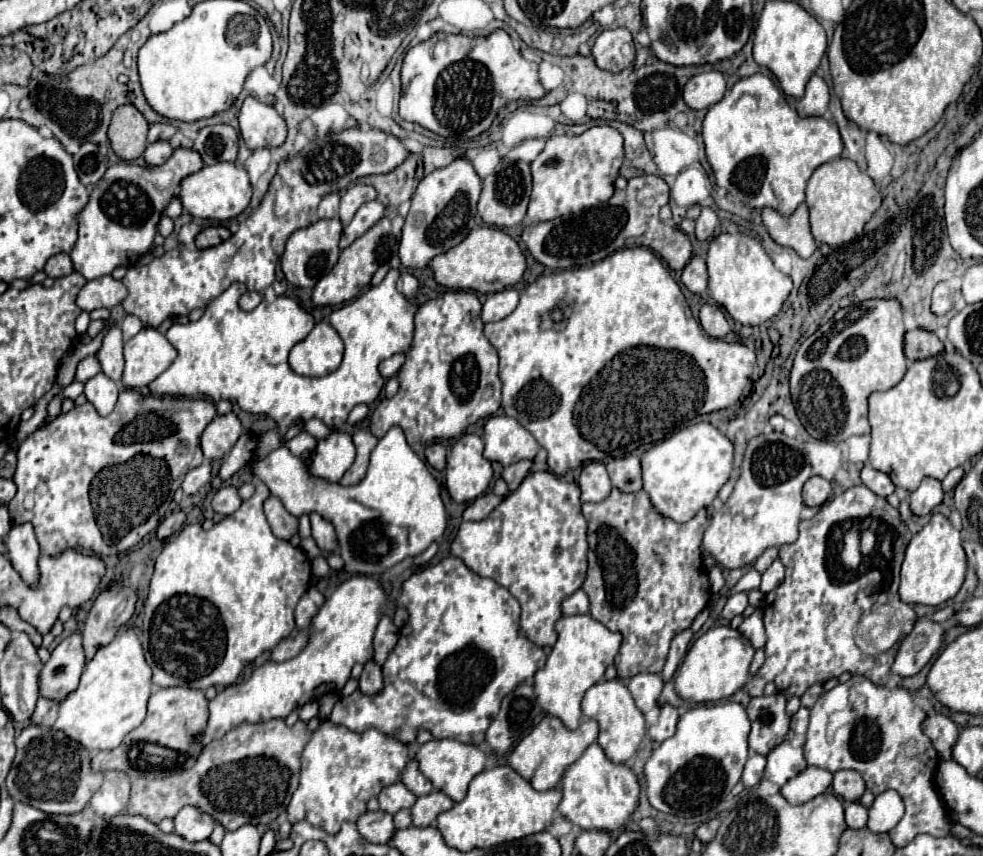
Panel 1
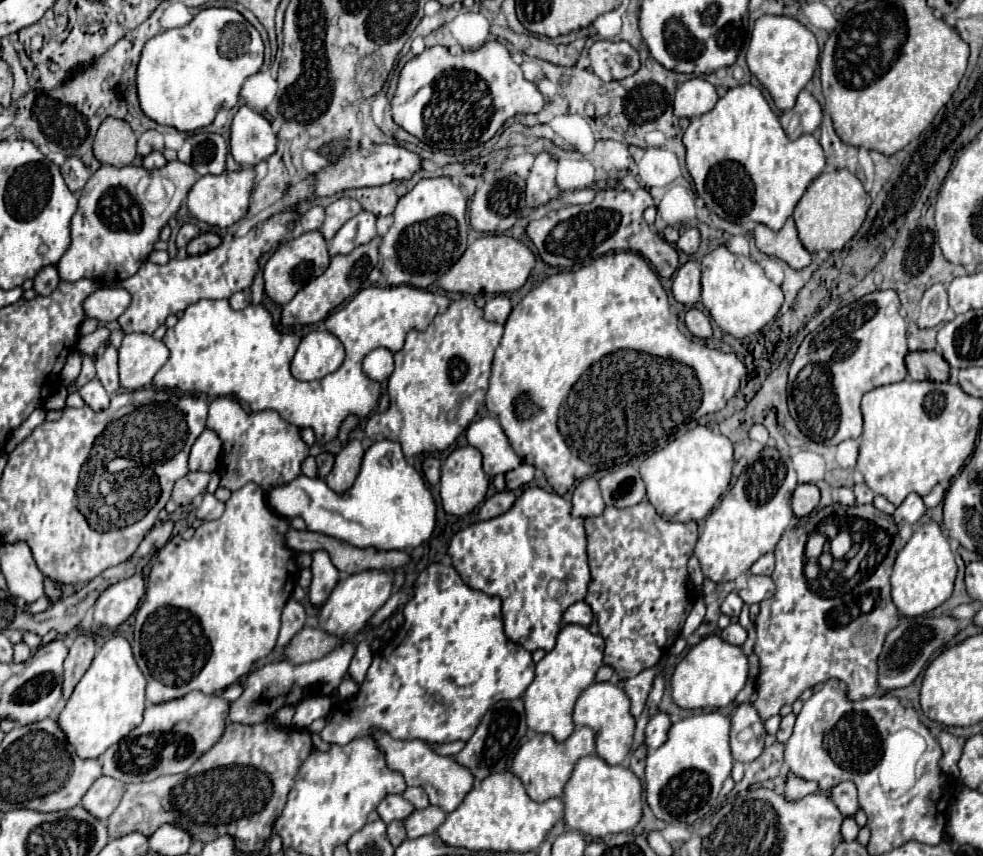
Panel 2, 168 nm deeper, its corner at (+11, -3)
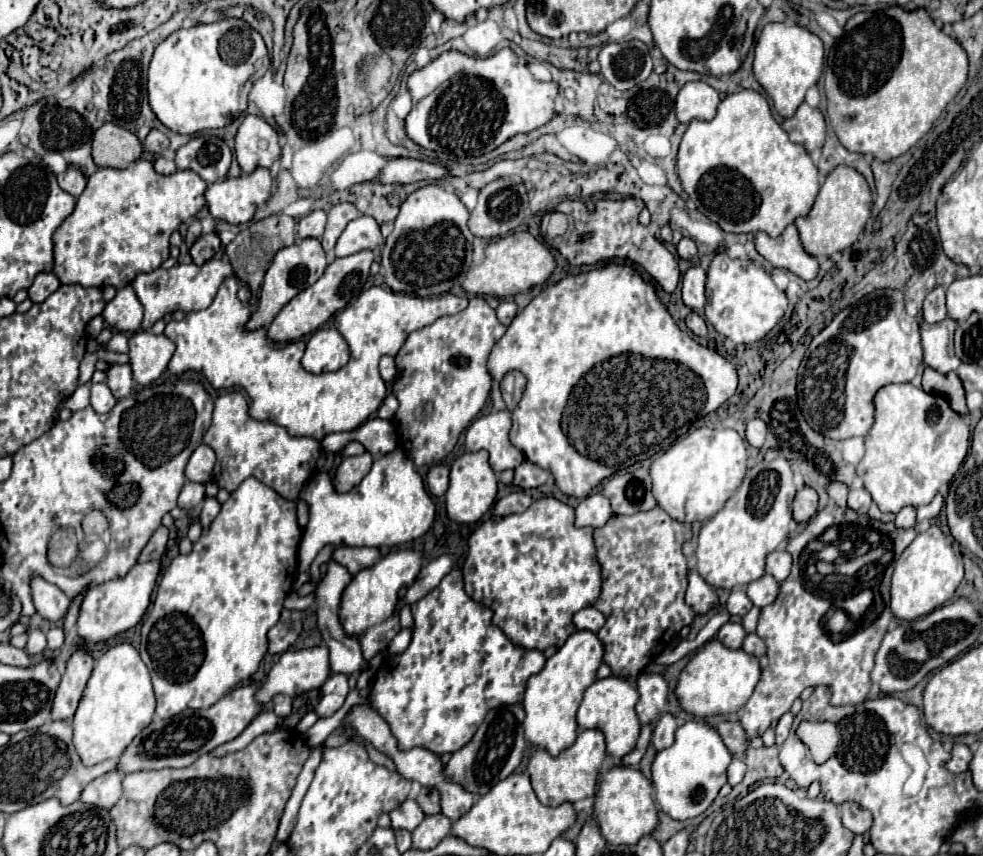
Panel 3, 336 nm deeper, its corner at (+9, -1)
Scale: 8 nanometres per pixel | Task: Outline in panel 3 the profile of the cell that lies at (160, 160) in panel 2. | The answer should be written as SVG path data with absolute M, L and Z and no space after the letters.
M158 156L158 158L154 160L154 170L156 170L158 174L172 174L172 172L176 170L176 164L174 164L172 158Z

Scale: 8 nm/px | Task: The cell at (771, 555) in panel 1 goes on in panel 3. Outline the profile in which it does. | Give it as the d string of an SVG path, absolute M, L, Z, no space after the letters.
M774 550L766 558L766 574L774 576L778 582L782 582L788 576L790 566L792 566L792 556L786 550Z

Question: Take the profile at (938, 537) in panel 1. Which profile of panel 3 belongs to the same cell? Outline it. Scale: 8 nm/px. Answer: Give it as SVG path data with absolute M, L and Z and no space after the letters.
M930 526L926 532L920 532L914 542L902 552L896 560L896 568L892 574L892 612L900 620L916 620L924 614L930 614L934 608L948 602L960 580L964 576L962 562L954 556L952 546L938 526Z

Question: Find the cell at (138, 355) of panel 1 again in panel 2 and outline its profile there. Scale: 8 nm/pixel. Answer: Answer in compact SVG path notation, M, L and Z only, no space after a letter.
M126 334L118 352L120 384L126 390L140 390L148 386L170 356L166 344L150 334Z

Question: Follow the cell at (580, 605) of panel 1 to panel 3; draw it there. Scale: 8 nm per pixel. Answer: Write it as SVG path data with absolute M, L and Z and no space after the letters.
M586 606L574 614L574 624L578 630L598 632L600 626L604 624L604 614L600 610L596 610L594 606Z

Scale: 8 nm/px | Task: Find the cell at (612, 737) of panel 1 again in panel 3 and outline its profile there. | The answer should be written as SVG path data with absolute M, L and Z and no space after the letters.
M616 676L596 680L584 692L584 700L582 700L582 704L578 708L578 714L576 714L578 726L580 728L598 728L598 730L602 730L604 738L606 738L606 752L610 756L614 756L616 760L620 760L636 746L638 734L640 734L640 722L638 722L636 712L634 712L636 702L638 702L636 688L632 684L628 684L626 680L616 678Z

